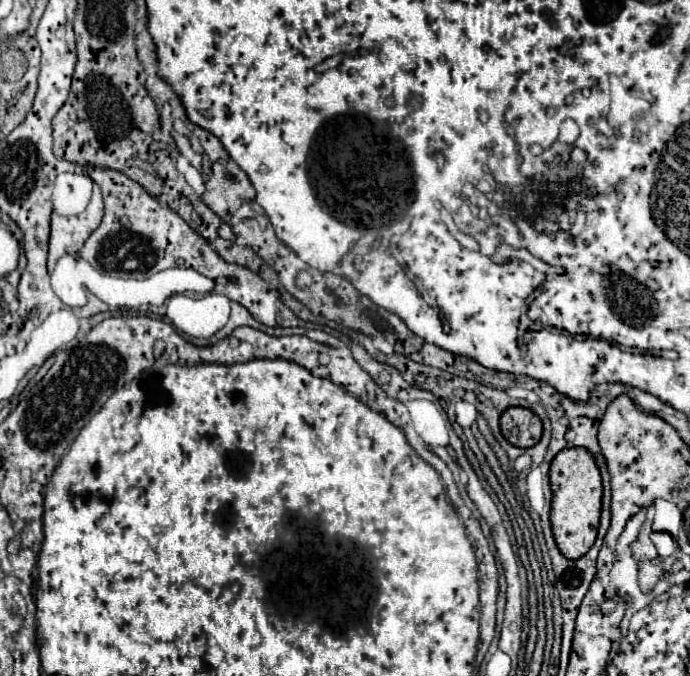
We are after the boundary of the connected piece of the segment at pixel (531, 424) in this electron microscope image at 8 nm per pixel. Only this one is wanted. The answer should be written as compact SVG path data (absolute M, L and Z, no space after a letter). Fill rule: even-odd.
M507 408L501 416L501 430L503 436L519 448L535 446L541 440L541 420L533 410L527 408ZM519 428L519 436L511 436L511 430Z

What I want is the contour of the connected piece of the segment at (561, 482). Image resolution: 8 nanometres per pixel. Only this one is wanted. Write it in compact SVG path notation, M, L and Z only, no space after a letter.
M565 448L553 458L551 462L551 490L553 490L553 504L551 504L551 526L555 542L565 554L565 558L581 558L593 546L599 516L601 516L601 474L595 464L593 454L585 448Z

